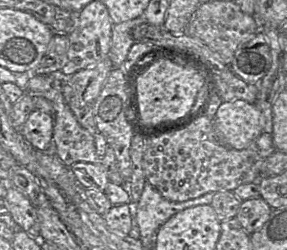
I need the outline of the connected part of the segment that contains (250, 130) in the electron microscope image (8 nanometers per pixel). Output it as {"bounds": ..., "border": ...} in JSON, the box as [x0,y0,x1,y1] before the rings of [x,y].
{"bounds":[213,100,264,150],"border":[[[244,100],[223,101],[213,124],[219,141],[235,150],[247,148],[264,130],[260,110]]]}

